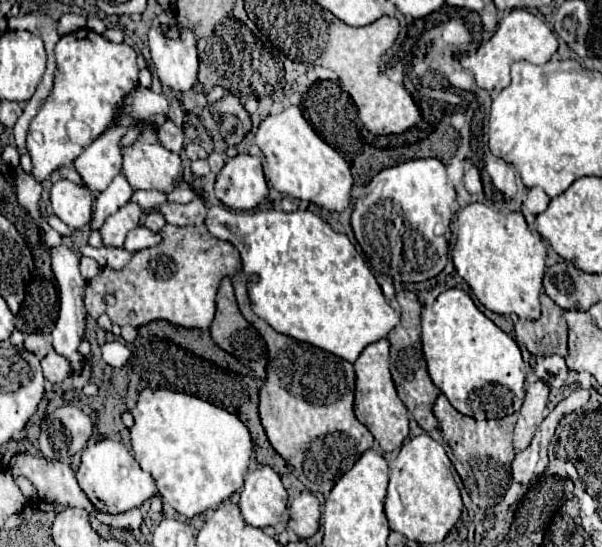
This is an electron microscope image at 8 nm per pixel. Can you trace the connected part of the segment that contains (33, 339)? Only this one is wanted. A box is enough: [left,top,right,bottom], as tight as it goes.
[24,333,52,360]

